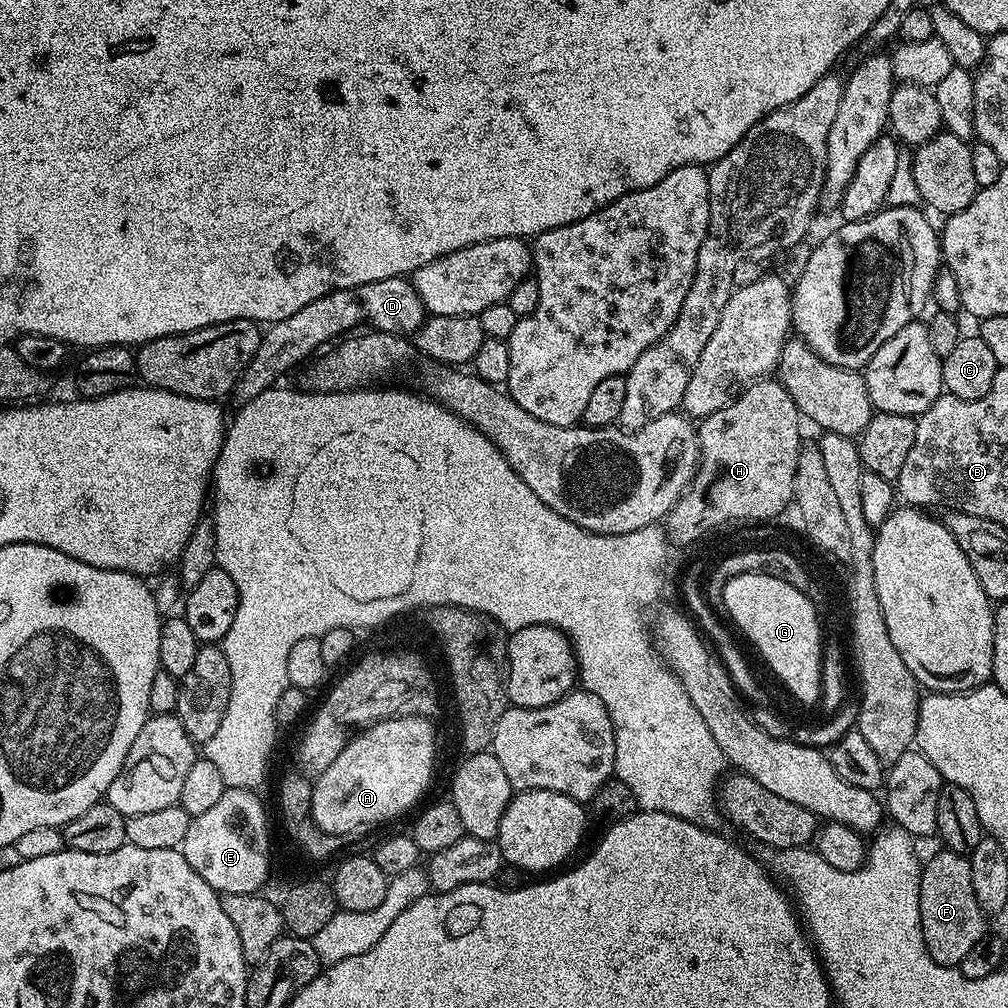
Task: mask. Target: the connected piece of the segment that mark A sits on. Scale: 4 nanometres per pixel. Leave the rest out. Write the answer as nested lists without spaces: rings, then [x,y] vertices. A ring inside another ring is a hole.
[[[402,716],[396,719],[378,721],[377,724],[370,724],[363,729],[359,734],[352,737],[349,743],[345,746],[338,758],[334,758],[334,762],[325,768],[315,777],[313,783],[313,798],[312,798],[312,818],[321,830],[326,834],[340,835],[347,837],[348,832],[356,832],[359,828],[364,828],[367,824],[380,824],[383,820],[392,820],[395,816],[403,814],[407,808],[412,808],[420,800],[420,795],[428,788],[428,783],[432,780],[432,767],[436,764],[436,732],[432,729],[433,721],[423,716]]]

